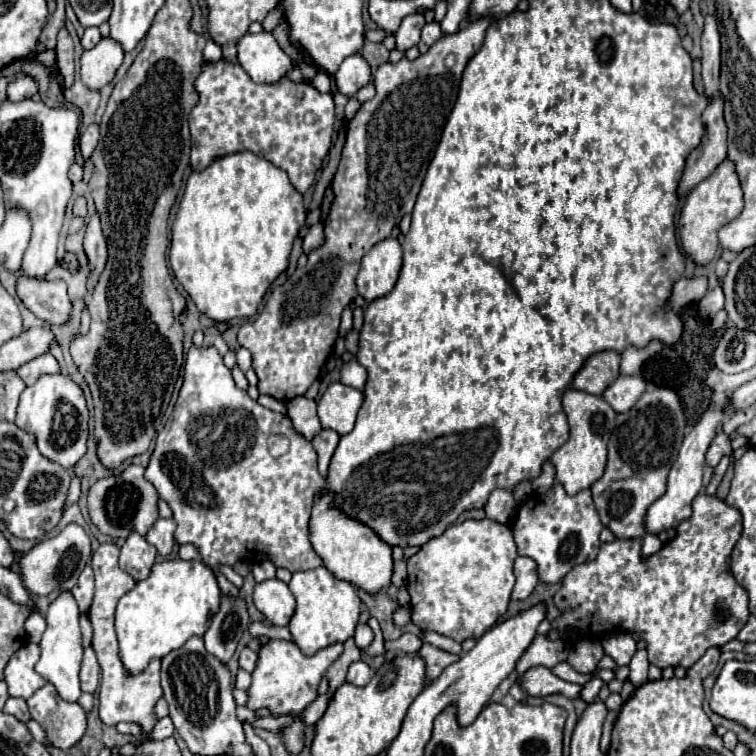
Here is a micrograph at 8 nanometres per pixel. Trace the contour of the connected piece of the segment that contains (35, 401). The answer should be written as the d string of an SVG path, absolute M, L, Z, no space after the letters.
M42 375L34 385L26 387L20 395L16 425L36 435L38 449L44 457L58 461L70 469L86 453L88 437L88 409L82 389L66 375Z

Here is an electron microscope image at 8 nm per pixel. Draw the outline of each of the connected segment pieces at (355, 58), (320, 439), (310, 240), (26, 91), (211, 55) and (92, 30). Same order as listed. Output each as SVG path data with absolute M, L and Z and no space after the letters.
M356 53L344 59L334 77L338 91L348 97L354 97L356 91L370 81L370 65L360 53Z
M322 429L318 433L318 437L314 437L314 441L312 441L312 445L318 453L318 471L324 479L328 475L328 465L330 465L330 459L334 455L336 447L338 447L338 441L340 441L340 435L330 429Z
M316 223L316 225L312 225L310 227L310 231L308 231L308 235L304 237L304 241L302 241L302 249L304 249L304 253L308 255L312 249L316 249L318 245L322 245L322 223Z
M24 75L24 77L14 79L14 81L8 85L8 99L10 99L10 101L22 101L22 99L32 97L36 91L38 91L36 81L34 81L32 77Z
M208 39L206 47L204 47L204 61L216 61L218 57L222 57L222 47L216 41Z
M88 27L86 31L84 31L84 35L82 35L82 47L84 49L90 49L90 47L94 47L98 41L100 41L100 31L98 31L98 27Z

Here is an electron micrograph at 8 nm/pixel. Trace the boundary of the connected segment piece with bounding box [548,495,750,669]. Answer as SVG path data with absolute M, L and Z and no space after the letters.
M698 495L698 497L692 501L692 511L694 511L692 517L686 519L686 521L682 521L682 523L678 525L678 535L676 535L670 543L666 543L656 555L652 555L652 557L648 557L648 559L642 559L640 553L636 551L636 543L640 543L640 539L614 539L612 543L602 543L602 545L600 545L600 551L598 551L598 555L596 555L594 561L576 565L576 567L564 577L562 589L554 595L554 603L556 603L556 607L560 607L560 609L564 611L564 615L562 615L558 621L552 623L554 631L548 633L548 637L550 637L550 639L558 639L562 629L578 629L578 631L580 631L578 639L600 639L600 637L604 637L606 633L612 633L612 631L638 633L638 635L646 641L646 651L648 651L650 663L652 663L652 665L658 665L658 667L662 667L662 669L668 667L668 665L672 665L672 667L674 667L674 665L690 667L690 665L694 665L694 663L704 655L704 651L706 651L708 647L722 647L722 645L726 645L728 641L732 641L732 639L738 635L738 631L742 629L742 625L748 621L748 615L750 615L750 611L748 611L748 593L746 593L746 589L742 589L742 587L736 583L734 575L730 573L730 553L732 553L736 541L740 539L740 533L742 533L742 517L740 517L740 513L738 513L734 507L728 507L728 505L726 505L724 501L720 501L718 497L708 497L708 495Z

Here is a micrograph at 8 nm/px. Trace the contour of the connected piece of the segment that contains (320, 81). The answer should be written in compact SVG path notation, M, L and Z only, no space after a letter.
M318 71L318 75L310 81L320 93L330 93L330 89L332 89L332 81L330 81L330 75L326 73L326 71Z

